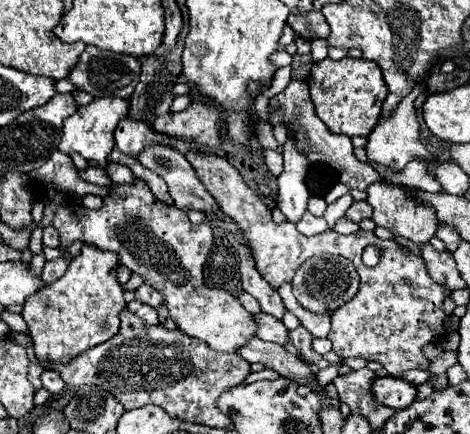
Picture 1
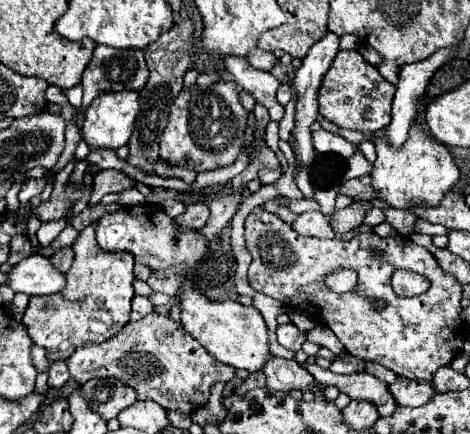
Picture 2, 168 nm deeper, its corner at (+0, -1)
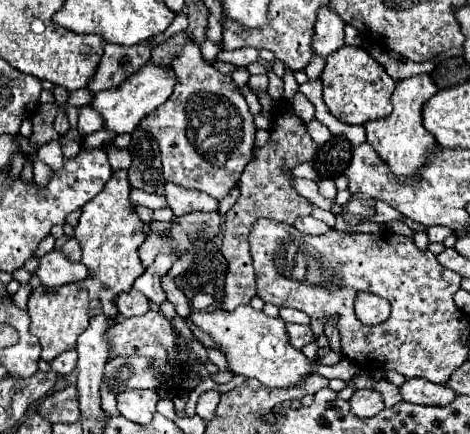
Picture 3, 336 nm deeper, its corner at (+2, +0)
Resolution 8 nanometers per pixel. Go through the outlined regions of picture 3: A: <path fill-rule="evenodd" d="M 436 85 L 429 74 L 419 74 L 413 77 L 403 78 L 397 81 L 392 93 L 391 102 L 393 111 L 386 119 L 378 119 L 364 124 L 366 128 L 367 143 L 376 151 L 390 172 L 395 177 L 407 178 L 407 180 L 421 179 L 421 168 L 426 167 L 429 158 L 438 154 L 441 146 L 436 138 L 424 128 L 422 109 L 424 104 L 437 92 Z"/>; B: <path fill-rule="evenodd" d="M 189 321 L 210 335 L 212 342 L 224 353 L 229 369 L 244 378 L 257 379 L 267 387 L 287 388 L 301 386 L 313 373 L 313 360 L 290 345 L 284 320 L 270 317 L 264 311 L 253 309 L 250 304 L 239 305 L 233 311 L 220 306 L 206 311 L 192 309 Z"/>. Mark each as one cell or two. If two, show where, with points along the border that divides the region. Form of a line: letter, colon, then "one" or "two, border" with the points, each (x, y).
A: one
B: one

